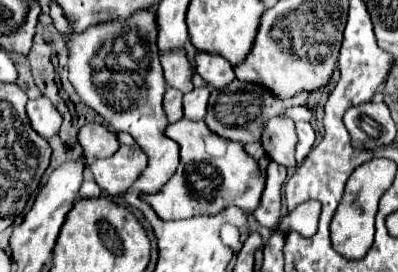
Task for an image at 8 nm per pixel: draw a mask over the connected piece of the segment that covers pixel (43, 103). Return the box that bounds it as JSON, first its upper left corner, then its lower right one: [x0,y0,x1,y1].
[27,97,61,139]

